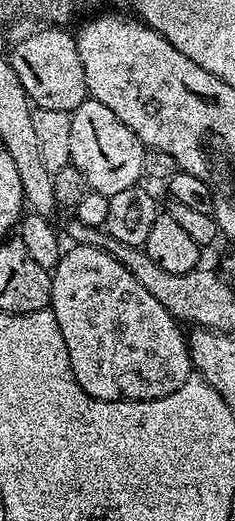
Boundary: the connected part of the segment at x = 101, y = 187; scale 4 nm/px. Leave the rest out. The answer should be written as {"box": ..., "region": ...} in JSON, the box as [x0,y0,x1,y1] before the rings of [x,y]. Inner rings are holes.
{"box":[70,97,145,197],"region":[[[88,97],[77,110],[70,112],[70,116],[70,166],[85,173],[90,190],[109,197],[113,193],[121,193],[121,189],[136,186],[144,178],[142,157],[145,148],[137,136],[116,117],[113,109]]]}

